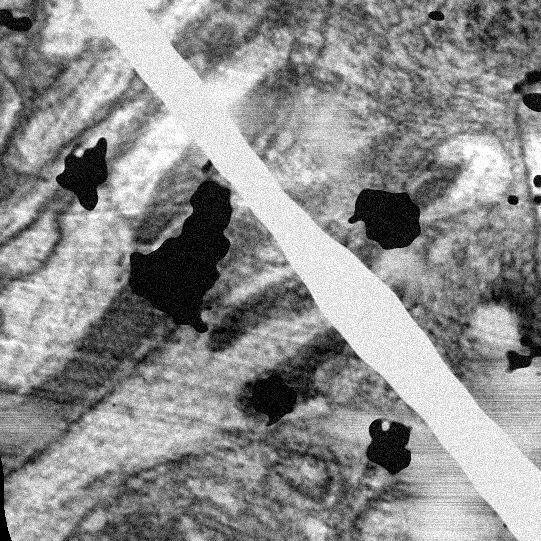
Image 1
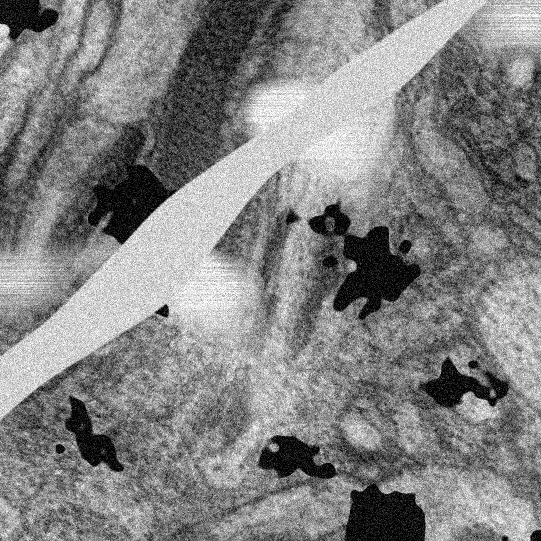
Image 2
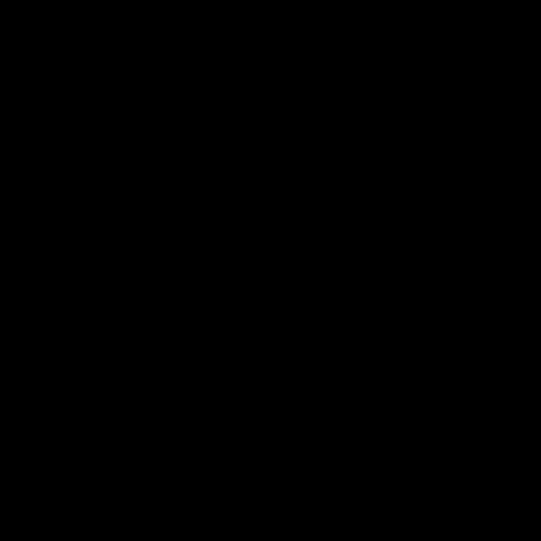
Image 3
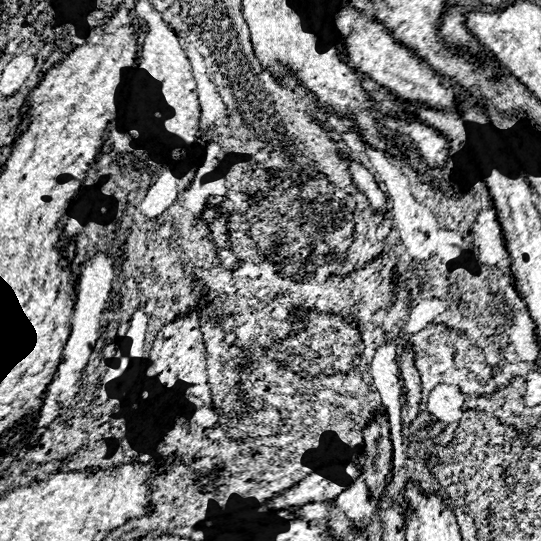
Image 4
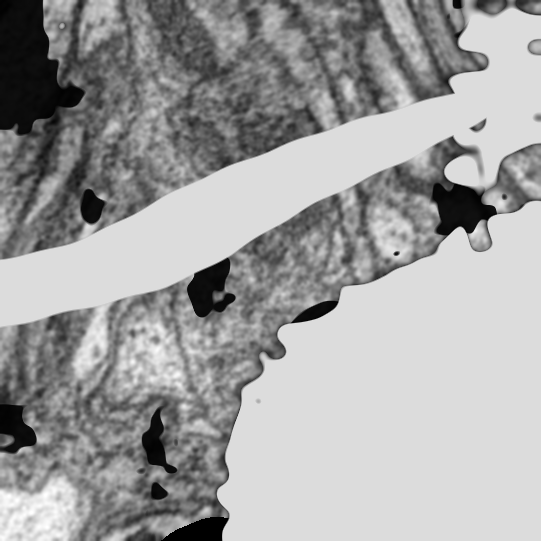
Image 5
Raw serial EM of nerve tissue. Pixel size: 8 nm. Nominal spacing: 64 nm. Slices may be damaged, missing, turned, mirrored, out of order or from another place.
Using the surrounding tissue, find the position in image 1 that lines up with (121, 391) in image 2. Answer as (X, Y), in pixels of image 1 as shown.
(354, 103)

